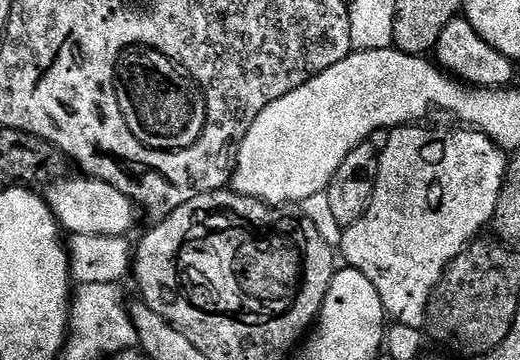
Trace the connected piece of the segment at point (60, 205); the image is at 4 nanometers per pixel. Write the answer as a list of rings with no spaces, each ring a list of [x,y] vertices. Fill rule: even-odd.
[[[64,178],[48,186],[43,198],[54,214],[55,220],[68,234],[89,236],[122,237],[130,234],[135,223],[137,207],[127,196],[110,187],[107,183],[95,178]]]

